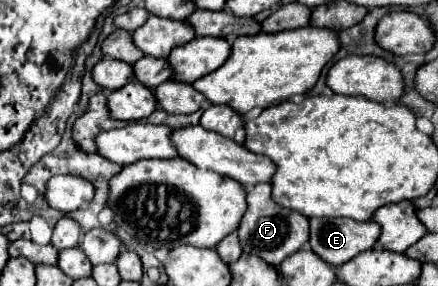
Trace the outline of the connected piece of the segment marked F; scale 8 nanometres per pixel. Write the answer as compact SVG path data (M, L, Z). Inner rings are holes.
M259 183L249 189L247 193L249 209L239 225L239 239L243 245L243 251L255 253L257 257L265 259L271 265L279 265L285 257L299 251L307 243L309 233L309 219L301 213L295 213L293 209L279 209L275 201L271 201L271 185Z

